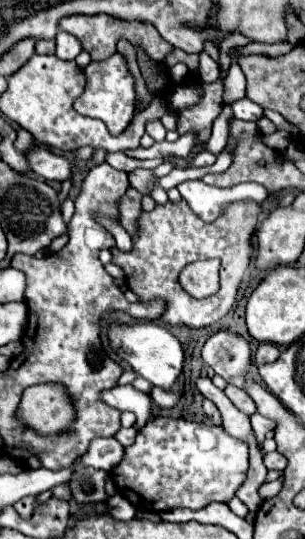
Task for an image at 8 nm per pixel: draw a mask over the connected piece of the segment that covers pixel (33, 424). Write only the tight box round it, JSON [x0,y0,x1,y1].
[16,384,76,436]

